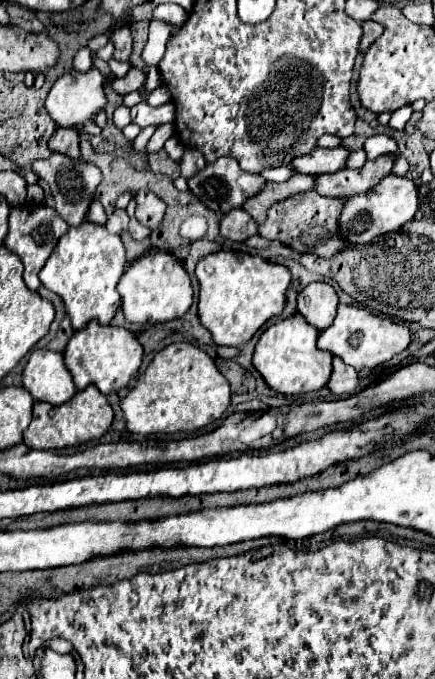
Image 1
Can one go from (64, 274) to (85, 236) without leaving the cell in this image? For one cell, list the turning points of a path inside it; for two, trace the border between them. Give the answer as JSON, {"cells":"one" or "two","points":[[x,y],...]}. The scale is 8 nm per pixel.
{"cells":"one","points":[[71,267],[76,248]]}

